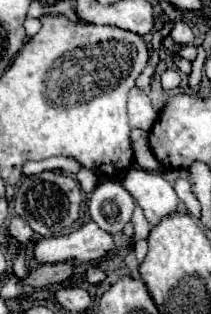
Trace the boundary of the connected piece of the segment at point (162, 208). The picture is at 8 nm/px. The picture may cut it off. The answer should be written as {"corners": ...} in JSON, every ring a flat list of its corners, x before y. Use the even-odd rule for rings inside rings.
{"corners":[[130,168,112,180,132,194,132,198,144,210,144,216,152,226,156,226,160,218,176,212,178,196,172,184,164,178,164,174,148,172,142,168]]}

